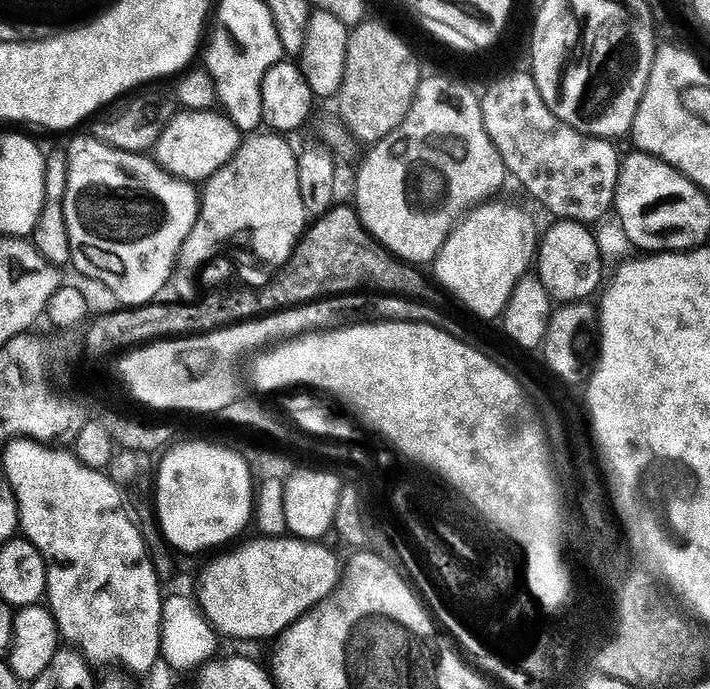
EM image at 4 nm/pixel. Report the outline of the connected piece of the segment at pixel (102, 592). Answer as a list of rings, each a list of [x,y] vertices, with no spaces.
[[[14,440],[4,449],[4,464],[2,471],[10,482],[12,492],[16,496],[16,505],[20,507],[20,527],[23,535],[44,556],[48,564],[48,590],[46,593],[47,607],[52,610],[52,617],[60,628],[61,637],[73,649],[81,650],[84,659],[96,664],[121,664],[132,672],[148,672],[161,659],[160,654],[160,623],[162,621],[165,593],[160,593],[162,582],[152,565],[149,545],[144,545],[144,536],[140,528],[128,517],[128,508],[124,505],[125,493],[103,471],[87,468],[82,461],[68,450],[57,450],[47,444],[33,443],[31,440]]]

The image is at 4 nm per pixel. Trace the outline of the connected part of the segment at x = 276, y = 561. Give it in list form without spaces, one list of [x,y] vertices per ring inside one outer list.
[[[277,536],[275,538],[255,538],[249,544],[244,544],[241,548],[233,547],[229,556],[220,556],[204,573],[200,576],[200,598],[198,597],[199,607],[204,616],[212,624],[221,637],[233,636],[236,640],[268,640],[271,636],[279,637],[291,624],[298,622],[313,608],[319,608],[336,590],[340,587],[342,581],[342,560],[335,556],[328,548],[323,548],[323,543],[315,540],[298,540],[288,536]]]

